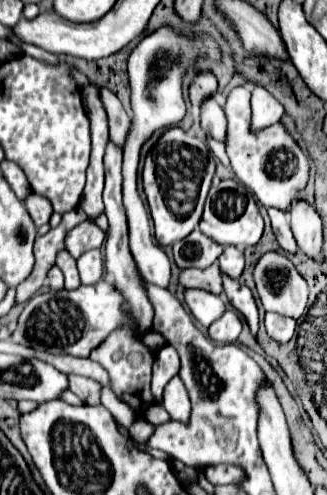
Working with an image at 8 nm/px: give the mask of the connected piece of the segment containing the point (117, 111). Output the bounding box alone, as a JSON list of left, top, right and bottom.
[97,86,129,144]

